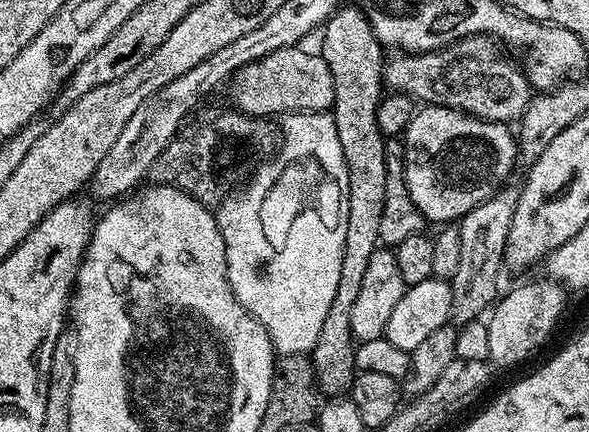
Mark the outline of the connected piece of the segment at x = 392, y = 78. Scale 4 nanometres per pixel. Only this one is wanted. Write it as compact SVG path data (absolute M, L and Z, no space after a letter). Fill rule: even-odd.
M469 36L434 52L391 55L394 57L391 60L389 57L384 64L384 84L387 89L403 92L405 96L426 106L454 108L457 112L467 112L481 120L494 120L498 124L510 126L521 121L524 110L530 105L532 85L523 65L519 61L517 64L509 55L513 56L493 36Z

